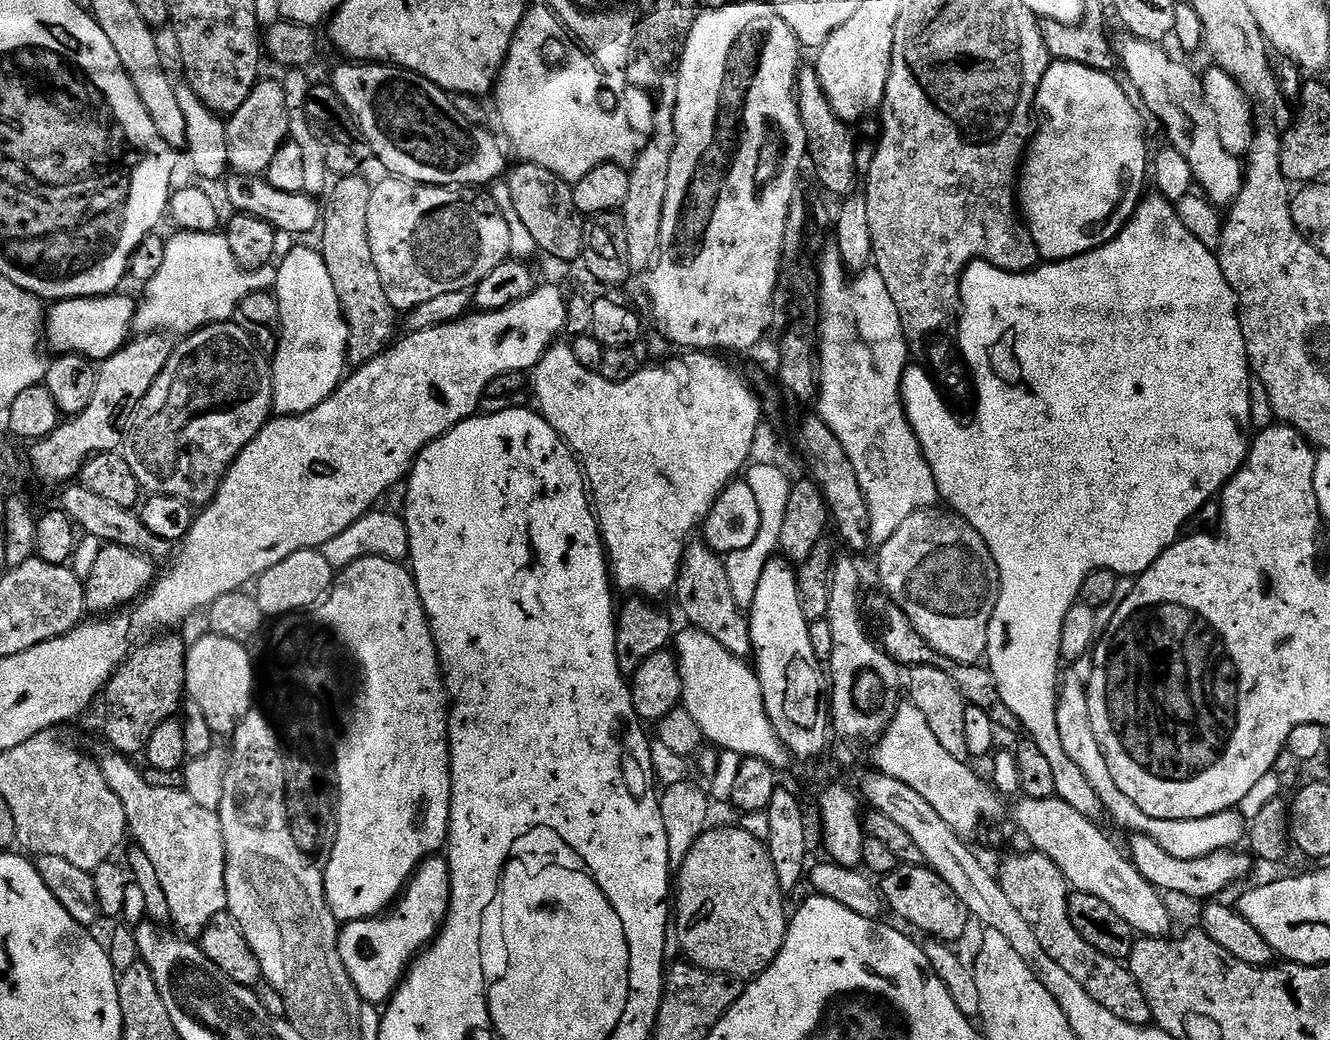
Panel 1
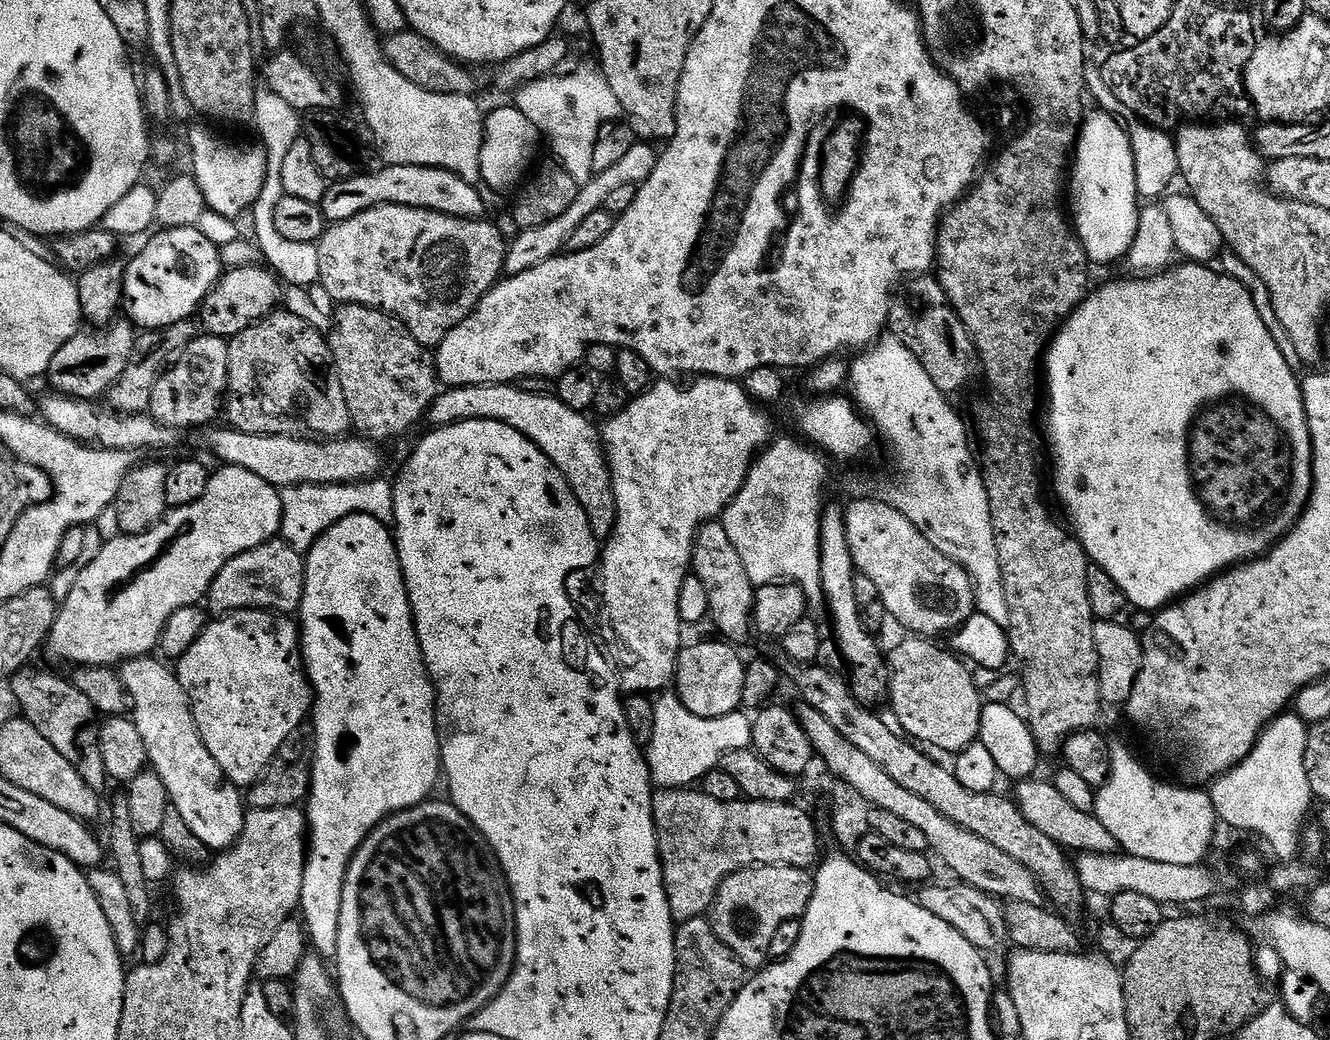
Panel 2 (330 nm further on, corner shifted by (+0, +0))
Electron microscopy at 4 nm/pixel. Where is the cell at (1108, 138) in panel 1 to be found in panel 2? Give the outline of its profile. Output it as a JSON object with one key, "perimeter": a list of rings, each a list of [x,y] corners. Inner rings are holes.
{"perimeter":[[[1093,112],[1093,116],[1091,113],[1080,125],[1080,137],[1076,139],[1070,161],[1066,200],[1070,205],[1070,223],[1089,261],[1093,265],[1112,264],[1127,257],[1134,234],[1138,234],[1142,197],[1136,181],[1134,150],[1130,146],[1128,129],[1107,112]]]}

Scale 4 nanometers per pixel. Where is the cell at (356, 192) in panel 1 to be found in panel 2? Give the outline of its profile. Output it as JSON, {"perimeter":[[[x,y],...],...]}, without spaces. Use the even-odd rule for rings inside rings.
{"perimeter":[[[341,304],[335,309],[334,323],[327,333],[328,348],[332,351],[334,366],[342,382],[342,394],[346,394],[346,406],[352,419],[352,428],[363,439],[377,446],[384,446],[387,440],[404,436],[419,420],[423,421],[428,408],[437,398],[438,377],[436,362],[431,351],[424,349],[406,330],[397,316],[383,312],[381,308],[367,308],[361,304]]]}

